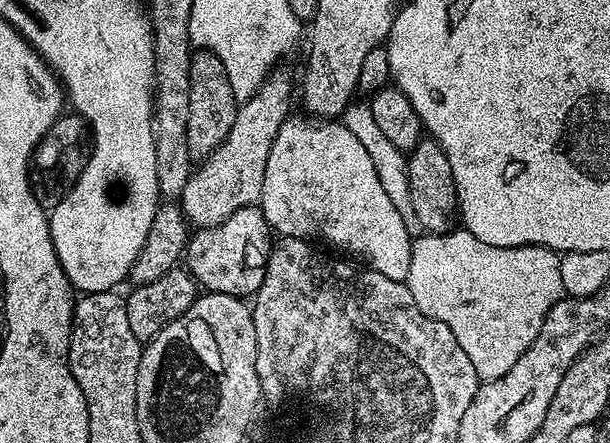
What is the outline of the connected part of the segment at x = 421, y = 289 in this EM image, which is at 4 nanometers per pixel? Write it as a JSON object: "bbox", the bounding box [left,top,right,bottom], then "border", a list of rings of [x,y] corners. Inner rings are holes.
{"bbox":[405,227,563,382],"border":[[[458,227],[448,233],[426,233],[413,238],[412,267],[408,267],[405,282],[412,291],[412,299],[416,299],[416,307],[420,307],[424,315],[444,323],[448,331],[456,335],[456,343],[464,347],[468,359],[472,359],[472,367],[476,367],[479,382],[491,381],[500,379],[500,375],[510,370],[516,359],[532,347],[532,339],[540,335],[548,311],[563,300],[561,262],[561,256],[553,249],[539,245],[494,247],[492,243],[480,243],[476,235]]]}

